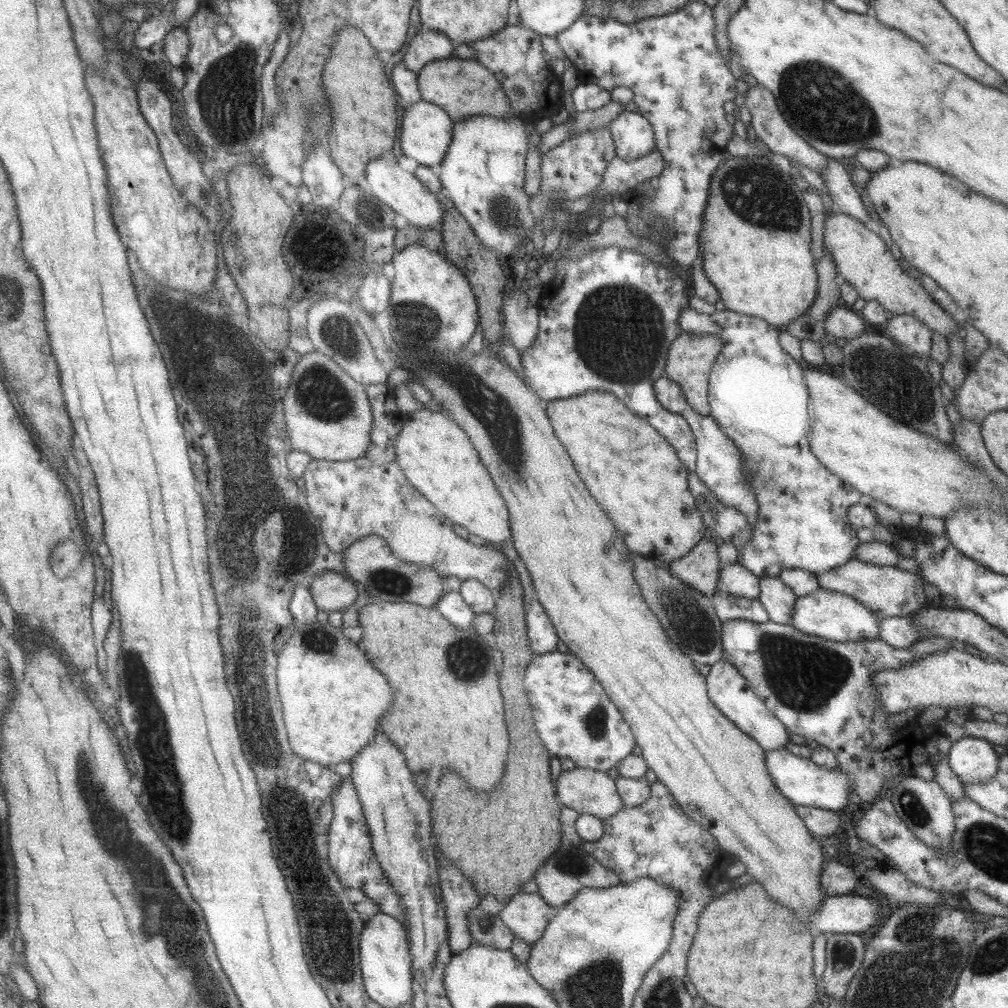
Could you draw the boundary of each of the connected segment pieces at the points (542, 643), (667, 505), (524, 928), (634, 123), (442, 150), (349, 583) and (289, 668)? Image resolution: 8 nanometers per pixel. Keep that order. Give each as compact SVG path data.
M536 590L530 594L532 601L528 606L527 624L530 643L535 654L545 654L557 651L559 635L544 604L538 599Z
M601 389L585 391L577 394L577 396L571 396L571 398L550 401L547 411L557 436L568 448L568 453L572 456L574 463L577 464L577 472L581 472L581 480L585 480L585 484L589 484L589 492L593 492L593 496L597 496L597 500L601 500L601 504L605 504L605 512L609 512L609 516L613 516L613 520L617 520L617 528L621 528L621 532L625 532L624 543L627 547L633 548L633 552L640 553L645 558L657 558L668 563L683 556L690 548L693 548L694 544L699 542L705 526L701 522L699 511L696 510L693 495L688 489L686 480L690 471L681 464L673 447L645 419L631 412L624 401L617 398L613 393Z
M519 892L504 904L498 915L517 938L534 943L543 938L549 921L558 913L558 909L551 906L539 892Z
M621 111L606 127L612 135L615 155L625 162L631 162L655 149L652 126L640 113Z
M426 100L409 105L404 108L404 115L401 123L401 146L403 152L411 158L415 158L419 164L425 166L437 166L442 164L447 156L449 147L453 142L455 121L449 113L437 104Z
M324 572L310 581L310 591L319 610L342 612L357 598L357 586L345 573Z
M328 621L299 625L278 655L279 694L295 754L325 766L351 763L356 754L375 740L380 730L381 716L389 712L387 708L393 704L393 690L387 678L373 668L360 642L347 641L341 627L331 626Z

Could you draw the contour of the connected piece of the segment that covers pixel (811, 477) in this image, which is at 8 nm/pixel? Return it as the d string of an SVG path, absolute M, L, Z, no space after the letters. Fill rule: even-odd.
M689 306L678 314L677 326L680 328L681 333L714 334L718 336L722 342L721 350L717 353L716 359L714 360L715 362L711 368L711 373L708 375L707 402L710 410L709 414L715 421L715 424L721 429L721 432L723 432L729 440L733 441L734 446L736 446L737 450L740 452L742 472L744 472L744 476L748 476L746 480L748 480L750 490L752 490L755 495L758 507L758 521L753 526L749 542L746 542L743 548L739 548L737 562L755 576L773 578L777 577L784 568L800 568L807 572L812 572L814 575L818 575L822 572L833 570L837 565L854 558L852 554L859 542L857 541L857 537L855 537L856 529L849 524L847 512L849 508L861 498L861 493L855 490L850 484L843 482L838 476L829 472L810 451L810 446L808 445L809 425L811 422L811 415L809 414L810 398L808 397L808 390L803 379L803 368L799 366L792 356L789 356L781 348L778 341L778 334L780 331L773 325L767 324L764 320L756 316L739 314L728 309L715 310L711 315L704 315L695 312L695 310Z

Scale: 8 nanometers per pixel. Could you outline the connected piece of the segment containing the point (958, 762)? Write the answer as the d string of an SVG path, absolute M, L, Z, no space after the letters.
M965 736L947 752L950 770L962 784L983 784L997 772L997 754L988 741Z

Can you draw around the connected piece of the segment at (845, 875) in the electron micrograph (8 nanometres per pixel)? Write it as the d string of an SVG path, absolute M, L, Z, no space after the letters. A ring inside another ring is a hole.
M835 861L824 863L818 876L818 886L827 897L849 895L858 883L849 867Z

